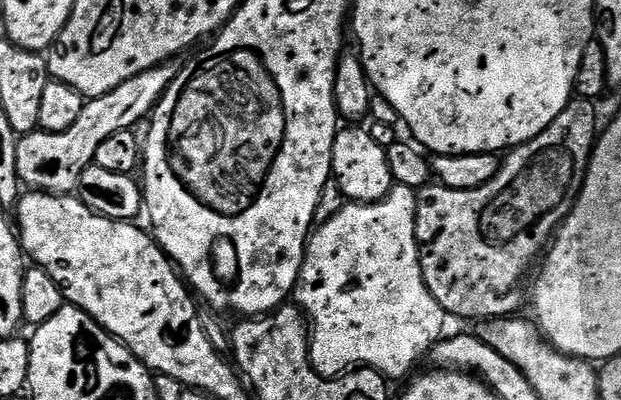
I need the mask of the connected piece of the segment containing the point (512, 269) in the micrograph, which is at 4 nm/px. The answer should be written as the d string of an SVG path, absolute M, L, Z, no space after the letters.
M573 97L572 101L566 104L566 108L555 118L550 125L534 140L530 140L521 146L513 146L511 150L503 155L500 171L482 188L470 188L469 190L447 190L445 186L439 184L429 184L424 186L416 196L416 243L420 249L420 267L422 276L426 280L426 288L430 288L430 296L442 304L445 315L456 318L480 318L479 320L491 320L493 318L506 318L517 313L520 305L525 305L526 294L520 291L520 285L524 282L524 277L528 274L528 269L532 266L532 261L539 259L545 253L546 247L551 243L555 233L560 229L560 225L568 219L571 214L576 198L584 186L584 174L588 170L588 162L592 159L592 150L598 141L598 126L596 130L596 114L598 118L598 106L593 99Z

